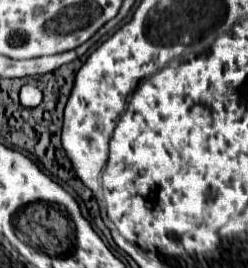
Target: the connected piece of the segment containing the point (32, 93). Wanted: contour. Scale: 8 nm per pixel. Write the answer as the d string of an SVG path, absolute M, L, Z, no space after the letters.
M25 84L23 88L21 88L21 104L23 106L39 106L41 104L41 90L37 88L37 86L33 86L33 84Z

